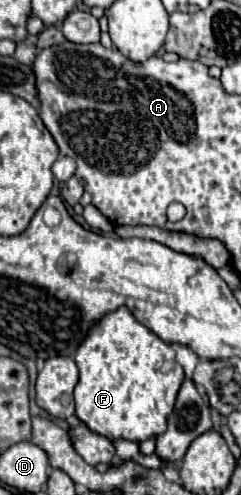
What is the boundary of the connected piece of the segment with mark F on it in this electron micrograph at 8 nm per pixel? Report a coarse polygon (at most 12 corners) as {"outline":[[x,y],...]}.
{"outline":[[126,306],[74,354],[76,416],[112,440],[166,430],[184,370]]}

